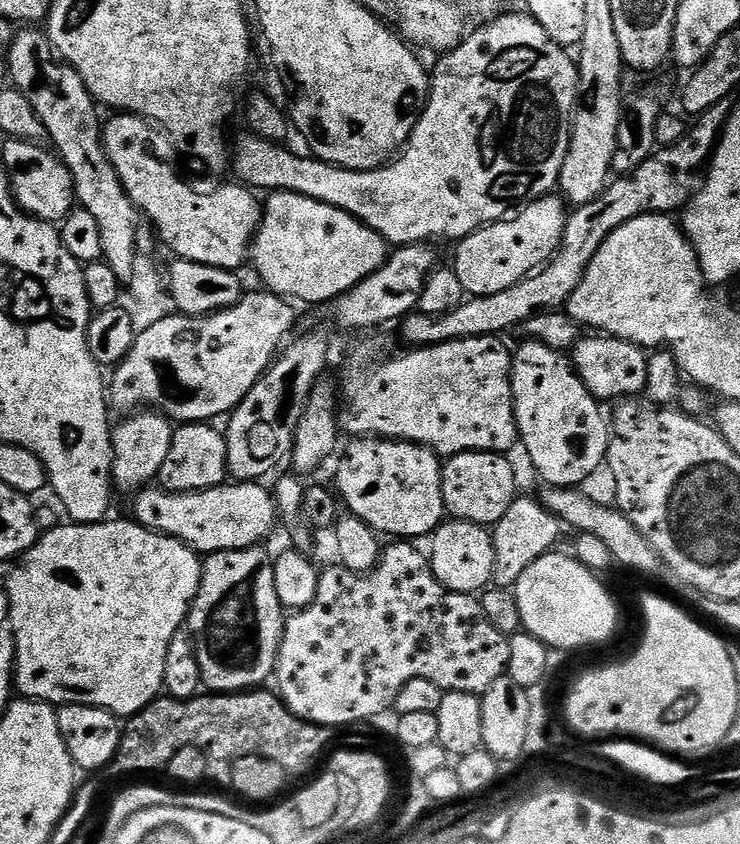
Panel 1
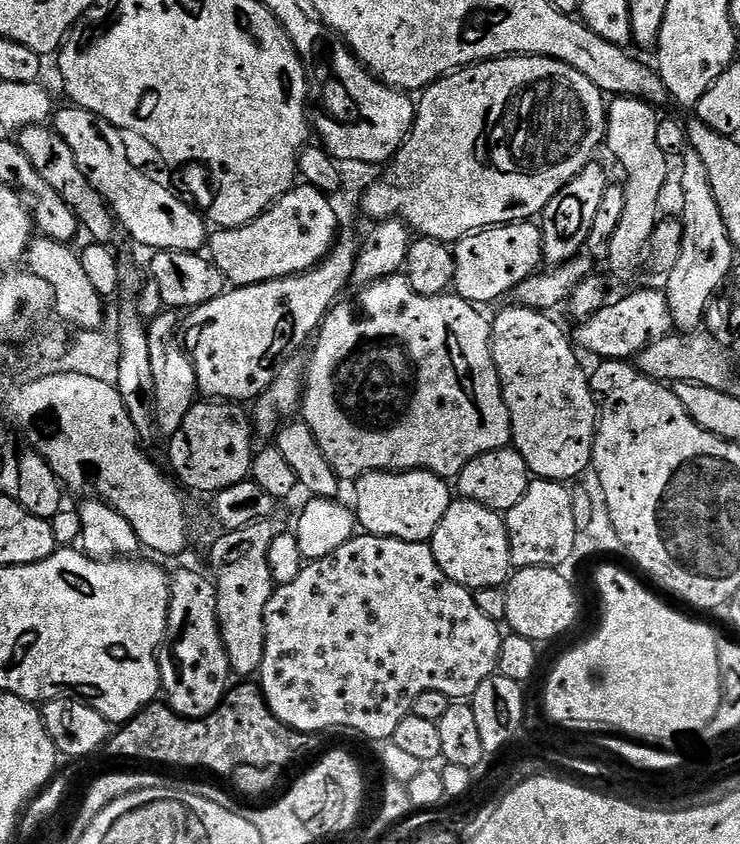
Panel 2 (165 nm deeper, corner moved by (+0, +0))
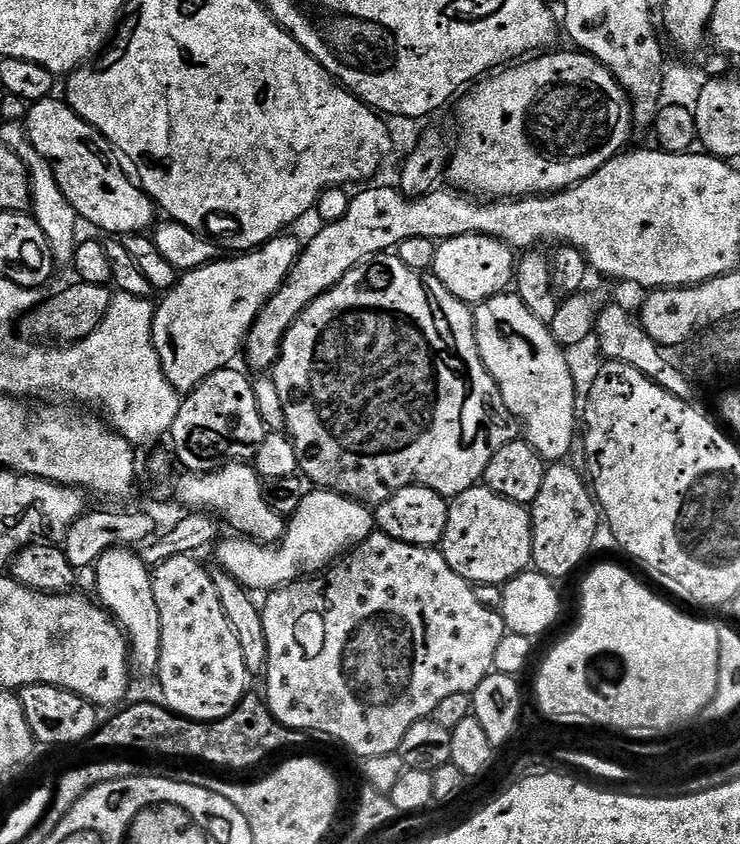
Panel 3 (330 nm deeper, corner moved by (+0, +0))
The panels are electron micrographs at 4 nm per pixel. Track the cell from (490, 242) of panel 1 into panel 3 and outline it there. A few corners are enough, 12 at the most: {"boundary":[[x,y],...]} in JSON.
{"boundary":[[492,236],[436,244],[431,275],[469,306],[501,295],[518,260]]}

